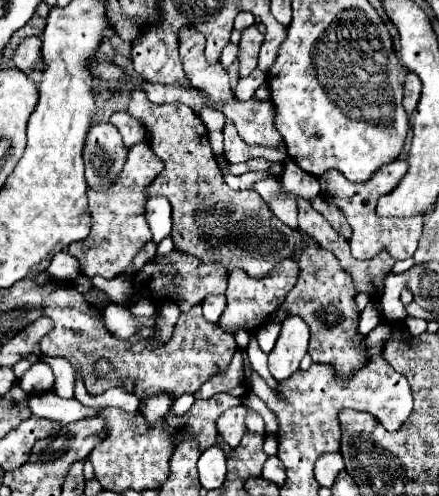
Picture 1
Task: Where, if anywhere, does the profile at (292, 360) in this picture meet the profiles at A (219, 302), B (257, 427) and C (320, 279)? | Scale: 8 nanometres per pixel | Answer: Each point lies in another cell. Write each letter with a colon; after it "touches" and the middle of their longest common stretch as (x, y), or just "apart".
A: apart
B: apart
C: touches (306, 325)

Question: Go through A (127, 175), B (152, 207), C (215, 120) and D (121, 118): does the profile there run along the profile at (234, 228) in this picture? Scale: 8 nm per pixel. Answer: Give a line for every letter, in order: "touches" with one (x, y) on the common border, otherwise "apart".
A: touches (159, 173)
B: touches (169, 204)
C: touches (203, 122)
D: touches (139, 122)

